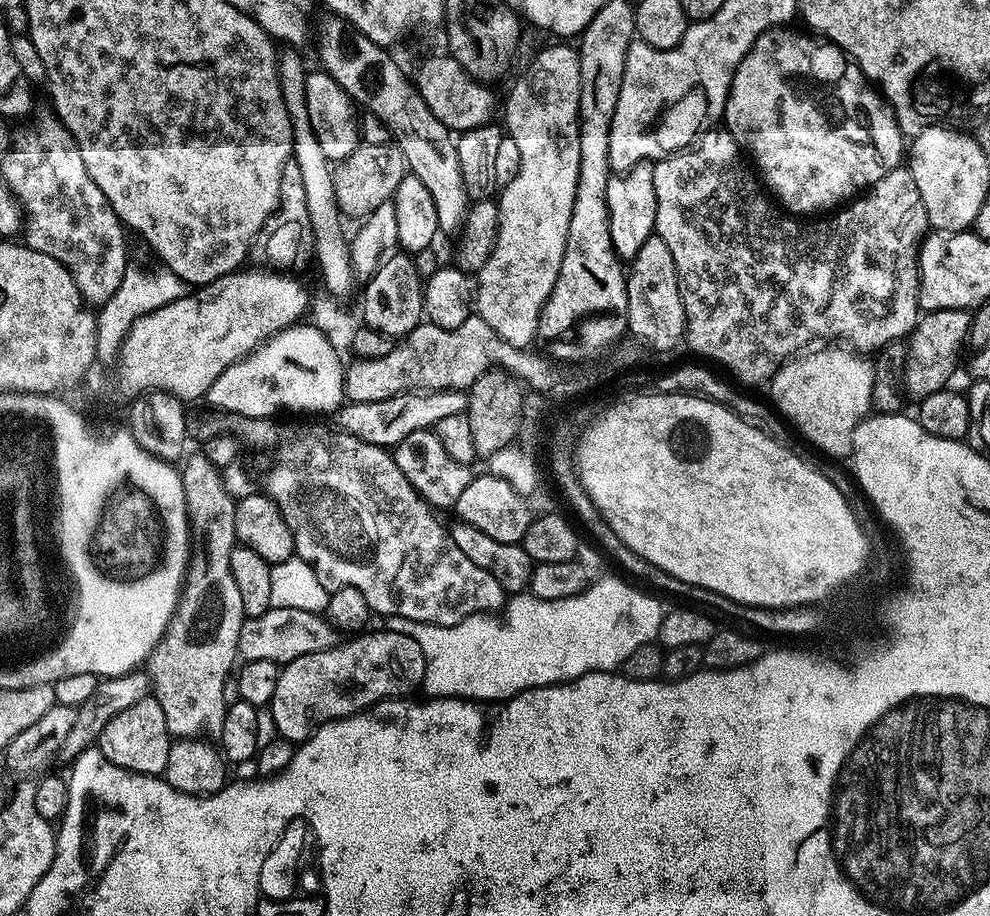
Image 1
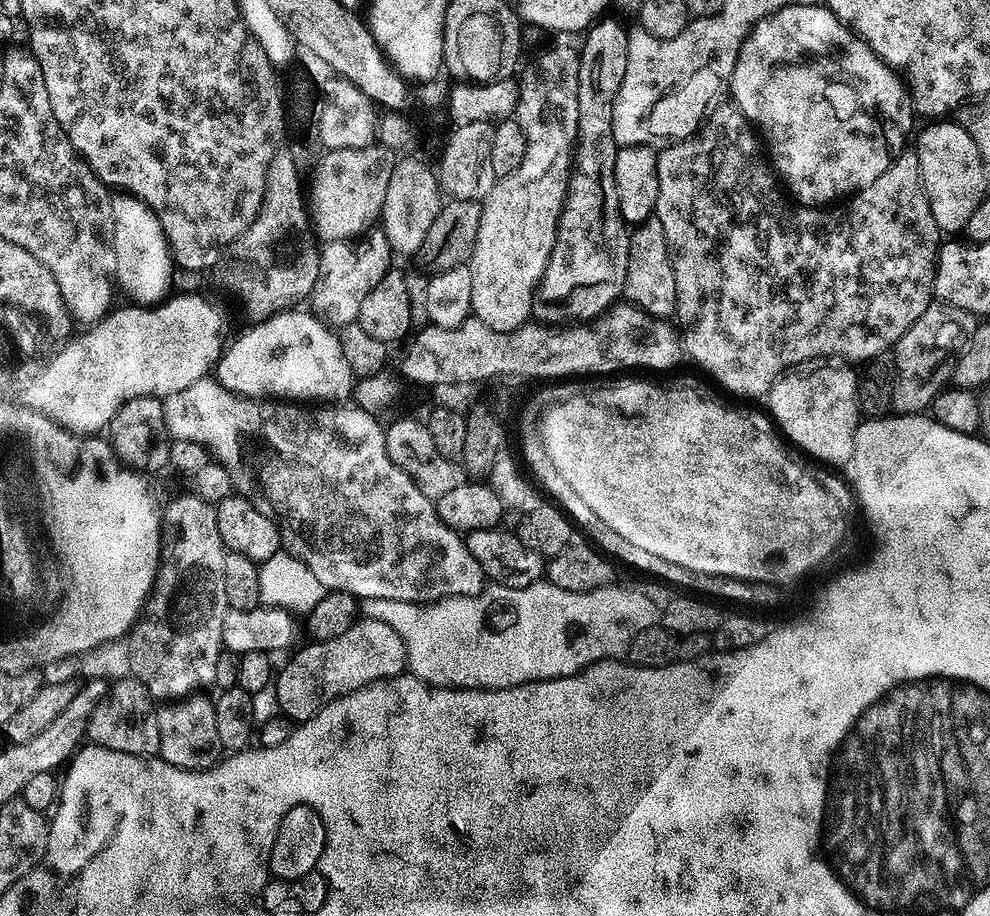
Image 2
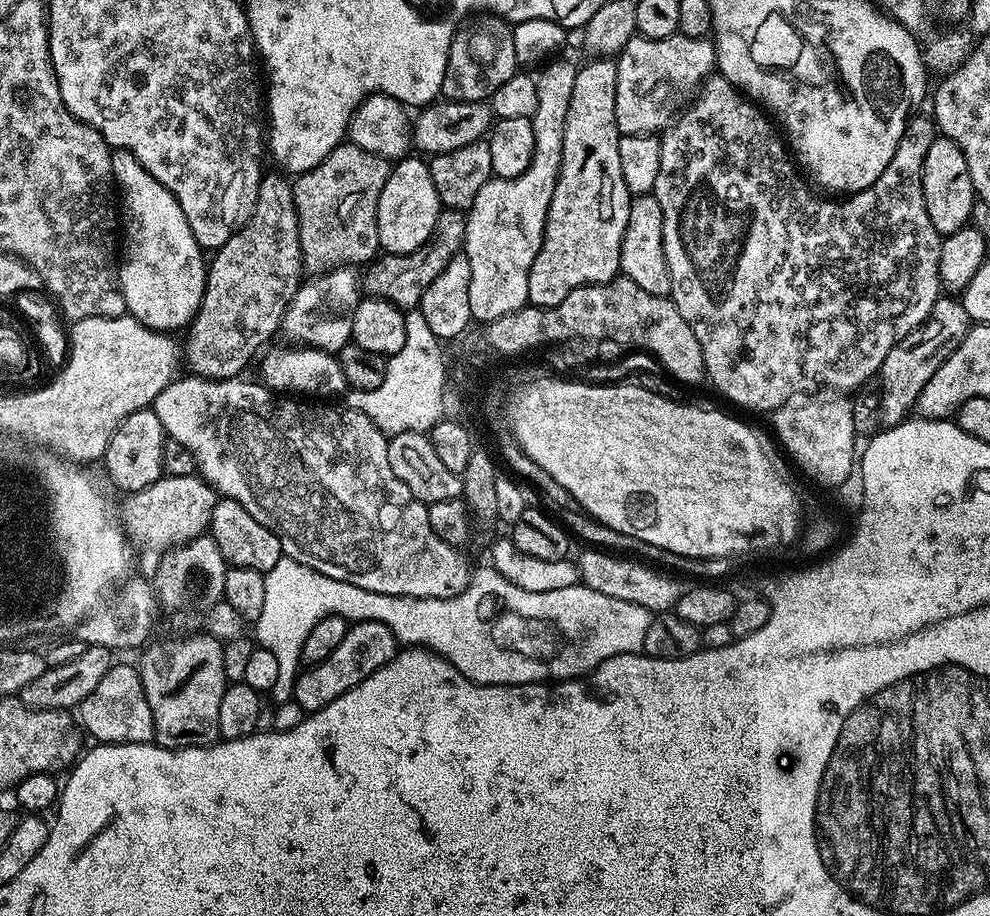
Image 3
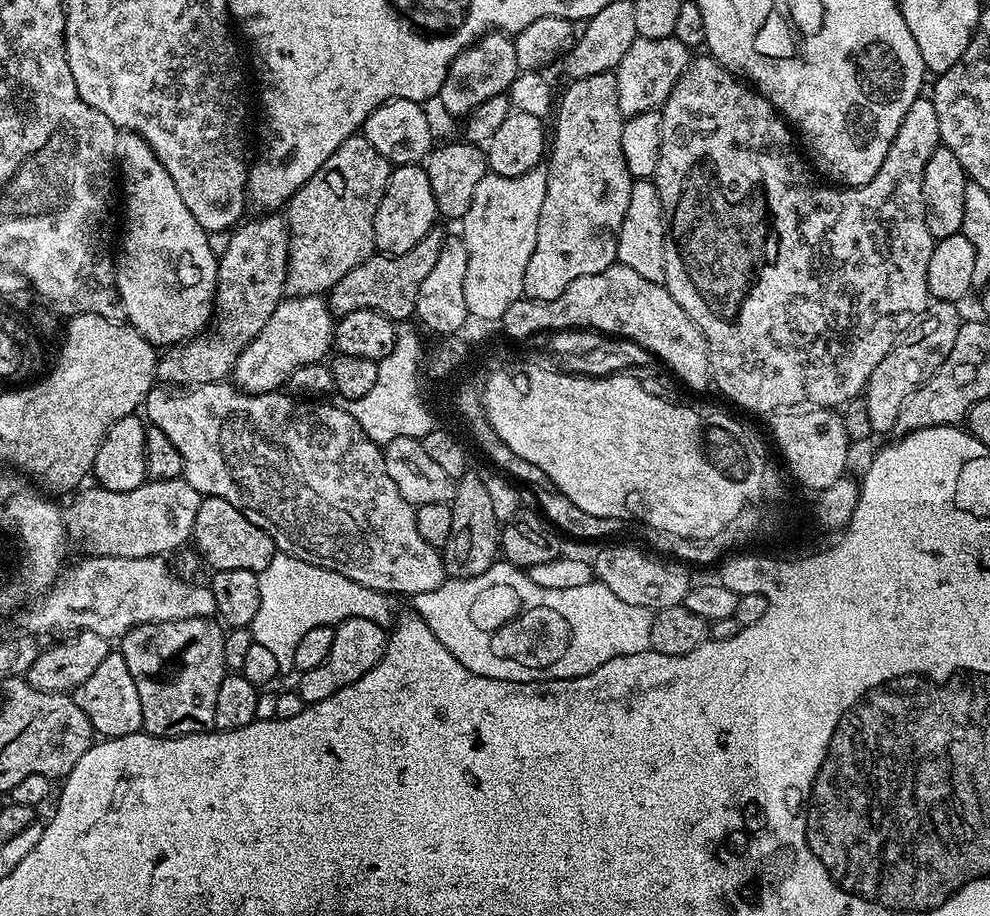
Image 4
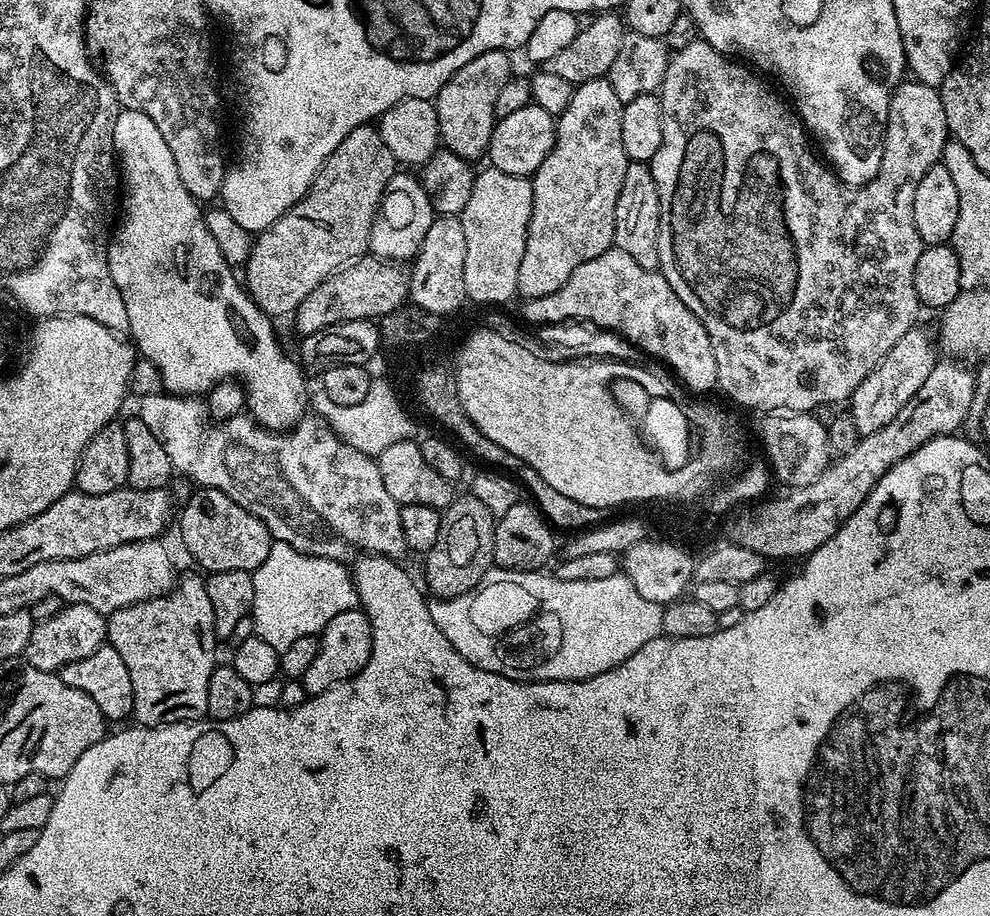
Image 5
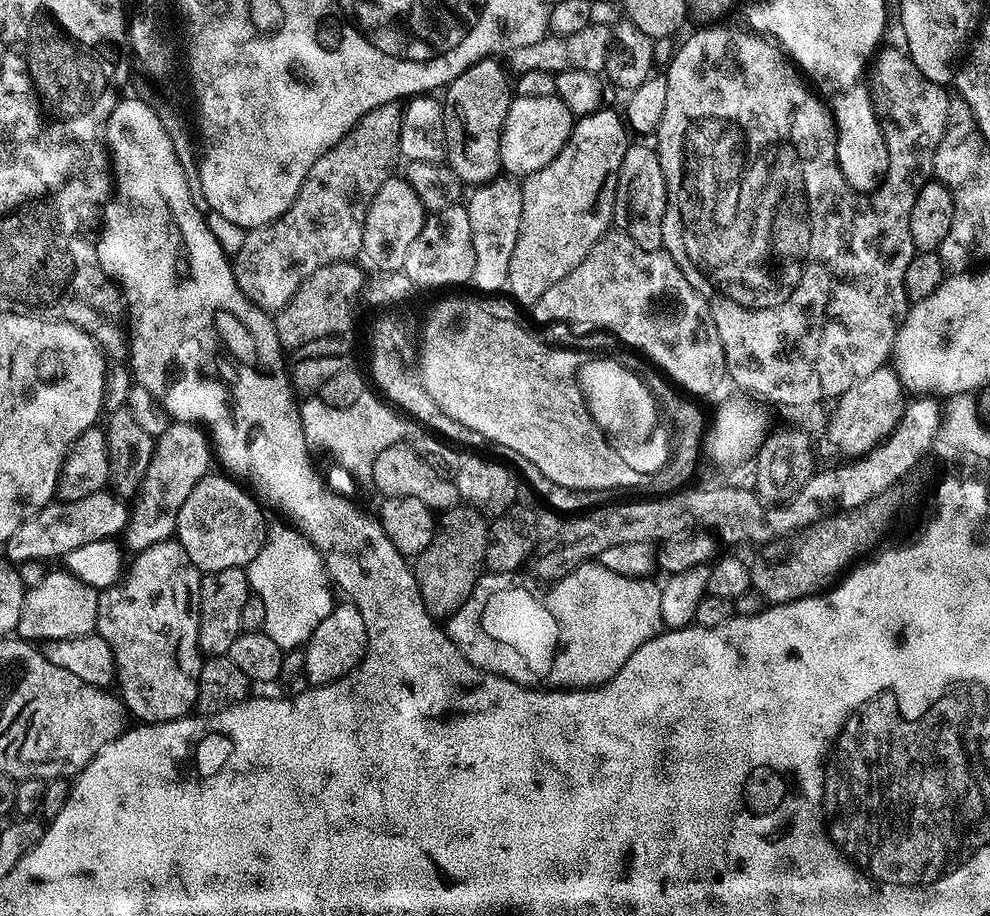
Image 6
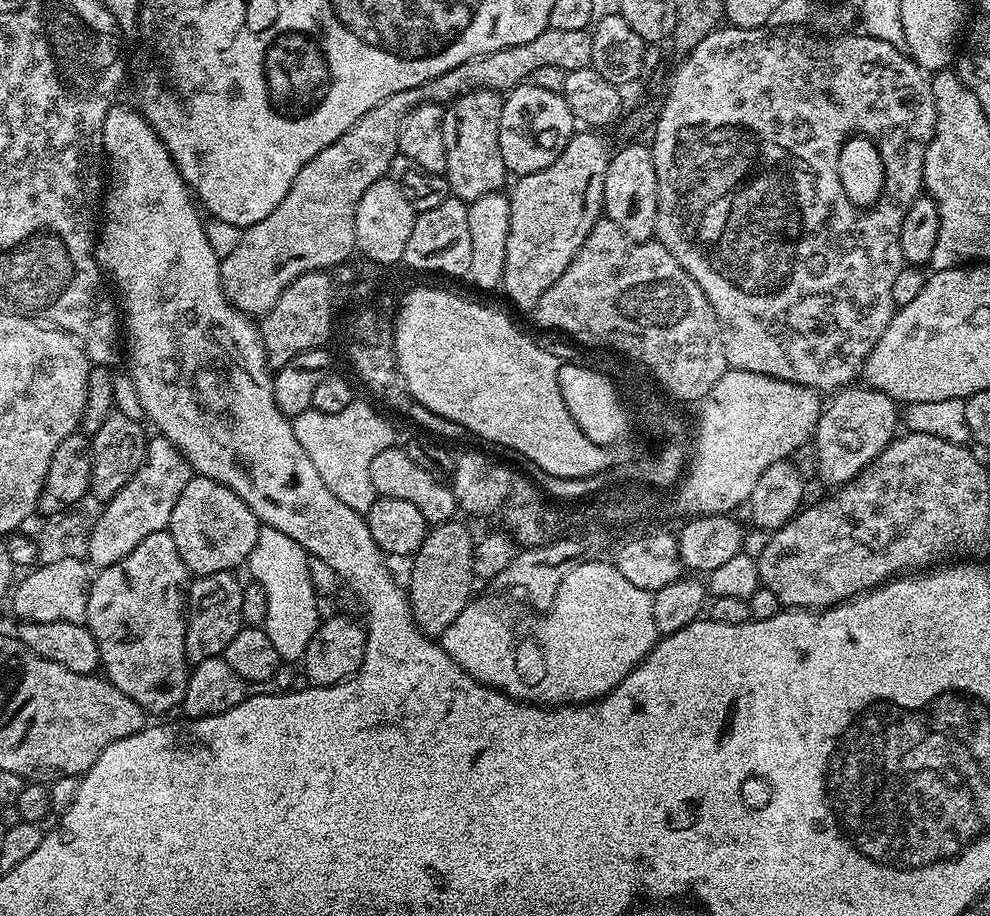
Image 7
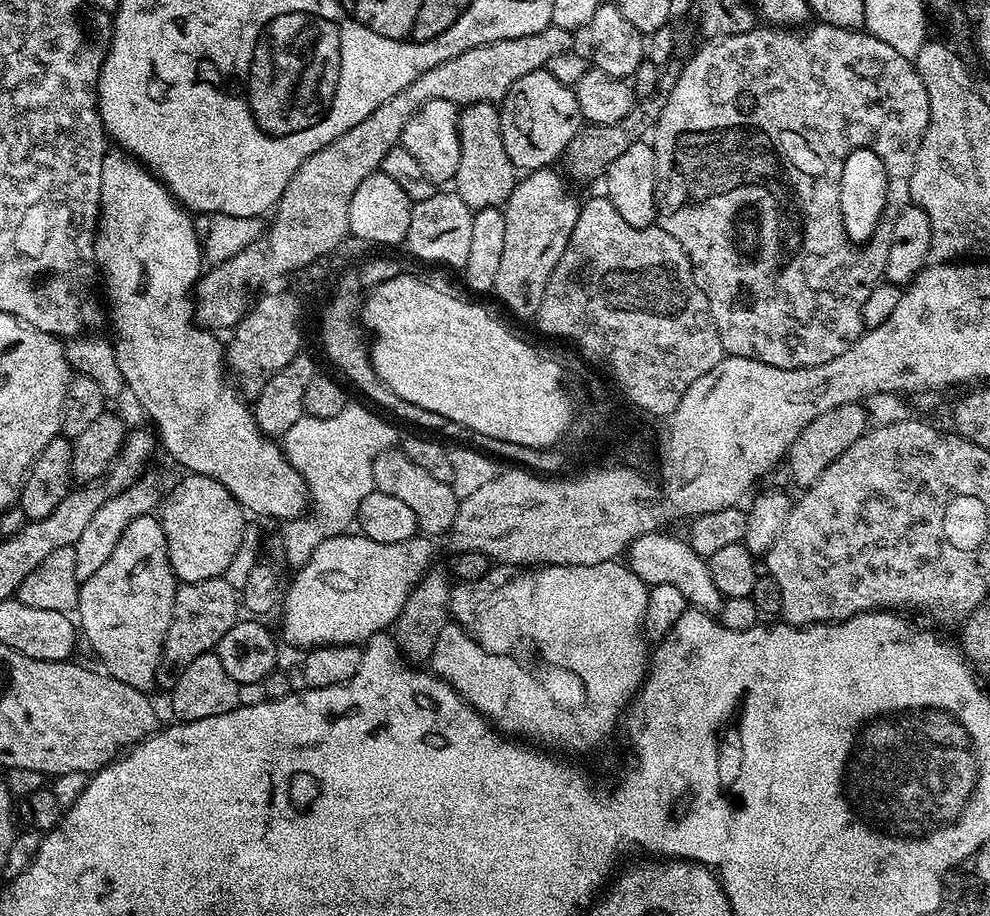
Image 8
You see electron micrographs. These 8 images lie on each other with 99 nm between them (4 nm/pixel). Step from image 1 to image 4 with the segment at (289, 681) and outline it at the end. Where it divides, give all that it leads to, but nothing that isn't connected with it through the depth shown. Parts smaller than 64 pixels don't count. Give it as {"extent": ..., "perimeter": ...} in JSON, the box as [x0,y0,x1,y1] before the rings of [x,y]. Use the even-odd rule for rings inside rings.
{"extent":[298,618,389,705],"perimeter":[[[370,618],[341,620],[335,625],[335,629],[334,646],[330,646],[330,654],[326,654],[326,662],[322,662],[322,666],[314,666],[314,670],[305,672],[299,677],[298,691],[305,705],[322,702],[330,698],[330,694],[338,694],[338,690],[358,682],[362,674],[372,672],[374,666],[378,666],[388,645],[389,633],[385,625],[370,622]]]}

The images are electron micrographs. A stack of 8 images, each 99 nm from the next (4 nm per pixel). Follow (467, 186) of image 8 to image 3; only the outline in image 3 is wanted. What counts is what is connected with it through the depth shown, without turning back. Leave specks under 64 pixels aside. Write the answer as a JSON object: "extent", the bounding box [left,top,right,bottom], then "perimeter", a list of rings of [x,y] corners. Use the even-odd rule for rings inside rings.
{"extent":[442,14,518,101],"perimeter":[[[476,14],[465,19],[457,27],[452,41],[448,47],[448,61],[446,62],[446,74],[442,82],[442,93],[449,100],[487,101],[512,76],[517,75],[518,65],[514,54],[514,38],[512,37],[513,25],[502,19],[501,16],[491,14]]]}

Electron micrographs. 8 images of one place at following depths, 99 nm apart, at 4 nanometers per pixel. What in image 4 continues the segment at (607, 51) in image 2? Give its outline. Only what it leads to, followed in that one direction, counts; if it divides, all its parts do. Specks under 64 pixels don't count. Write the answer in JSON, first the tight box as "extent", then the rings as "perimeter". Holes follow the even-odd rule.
{"extent":[524,71,634,300],"perimeter":[[[615,71],[602,74],[590,74],[590,78],[573,80],[567,85],[564,97],[559,97],[554,108],[556,129],[550,132],[550,155],[546,160],[548,181],[546,182],[546,202],[542,202],[542,214],[538,214],[538,238],[534,242],[534,254],[530,254],[530,262],[526,262],[526,278],[524,279],[524,296],[530,300],[549,300],[558,298],[574,278],[586,278],[586,274],[598,274],[610,265],[617,263],[616,247],[618,246],[618,230],[622,226],[622,218],[626,218],[626,202],[630,202],[630,190],[634,177],[626,170],[626,162],[622,158],[622,126],[626,117],[618,106],[618,86]]]}

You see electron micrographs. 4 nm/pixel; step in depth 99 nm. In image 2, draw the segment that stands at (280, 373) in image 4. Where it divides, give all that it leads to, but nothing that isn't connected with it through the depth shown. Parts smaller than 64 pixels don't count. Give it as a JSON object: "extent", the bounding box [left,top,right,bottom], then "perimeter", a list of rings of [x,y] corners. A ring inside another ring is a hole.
{"extent":[310,231,394,330],"perimeter":[[[373,231],[360,243],[333,241],[320,248],[318,282],[310,297],[310,308],[320,320],[336,330],[343,330],[359,321],[366,294],[370,294],[370,290],[382,282],[382,278],[390,271],[391,264],[388,263],[394,260],[394,253],[383,231]]]}

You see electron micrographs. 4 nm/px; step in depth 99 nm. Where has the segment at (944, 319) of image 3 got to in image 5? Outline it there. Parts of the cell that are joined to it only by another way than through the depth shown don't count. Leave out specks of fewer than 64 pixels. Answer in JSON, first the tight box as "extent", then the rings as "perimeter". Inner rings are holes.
{"extent":[850,326,938,434],"perimeter":[[[923,326],[912,328],[902,338],[898,338],[890,354],[886,354],[886,358],[882,358],[880,365],[866,377],[862,386],[854,390],[850,407],[852,407],[852,424],[857,428],[857,433],[867,434],[882,430],[882,426],[893,420],[898,410],[902,410],[902,406],[906,406],[906,402],[910,402],[910,398],[918,394],[922,382],[926,382],[926,377],[930,374],[930,370],[934,370],[936,363],[938,363],[938,348],[934,343],[933,333],[931,336]]]}

